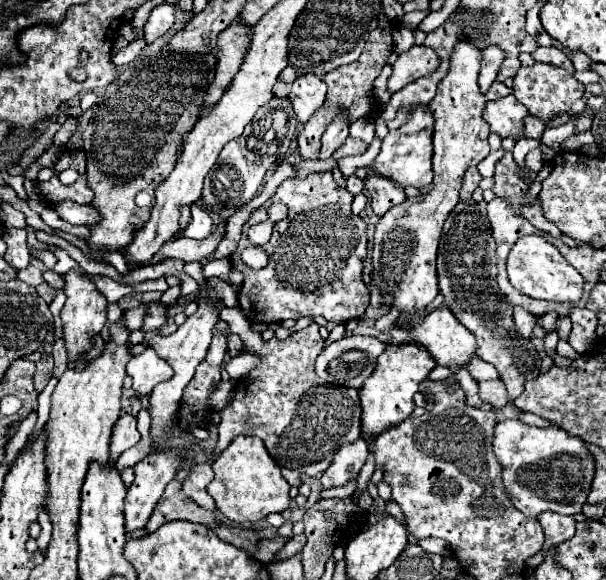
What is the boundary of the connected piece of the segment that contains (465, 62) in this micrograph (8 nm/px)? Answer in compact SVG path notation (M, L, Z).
M468 37L460 39L450 55L450 69L446 77L438 83L436 97L428 103L436 123L434 123L434 187L432 191L410 197L408 201L392 207L376 225L374 235L374 283L380 293L392 295L392 307L398 309L396 323L408 327L412 321L422 317L408 317L408 313L424 311L438 295L436 277L436 253L442 235L442 225L448 213L458 203L458 191L462 187L462 177L466 167L478 165L488 153L488 123L482 117L486 97L480 93L478 71L480 71L482 51Z

